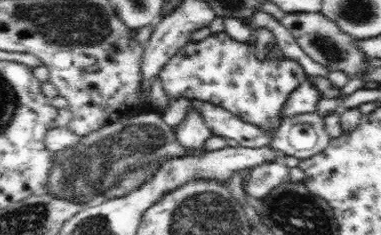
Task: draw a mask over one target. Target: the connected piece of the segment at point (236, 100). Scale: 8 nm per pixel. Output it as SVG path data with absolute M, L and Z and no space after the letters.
M224 30L218 34L211 34L205 40L196 43L188 43L181 48L165 66L159 71L159 78L166 95L172 99L188 98L213 103L214 106L223 108L239 119L266 130L273 132L273 136L282 124L282 111L285 100L289 94L307 81L307 73L303 70L301 64L295 60L290 60L287 56L284 58L275 58L266 54L265 60L257 58L257 46L250 43L241 43L227 35Z

